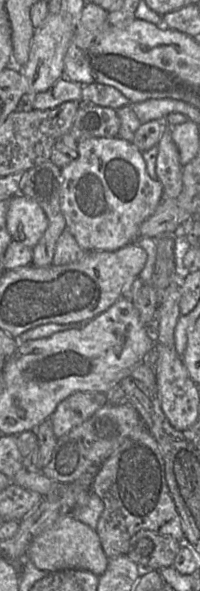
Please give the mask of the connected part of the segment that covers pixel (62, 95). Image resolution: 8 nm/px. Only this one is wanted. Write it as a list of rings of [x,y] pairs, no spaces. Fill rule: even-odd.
[[[61,77],[47,91],[38,93],[33,97],[24,95],[20,108],[44,110],[55,108],[66,101],[84,102],[82,86],[82,84],[74,82],[67,77]]]

